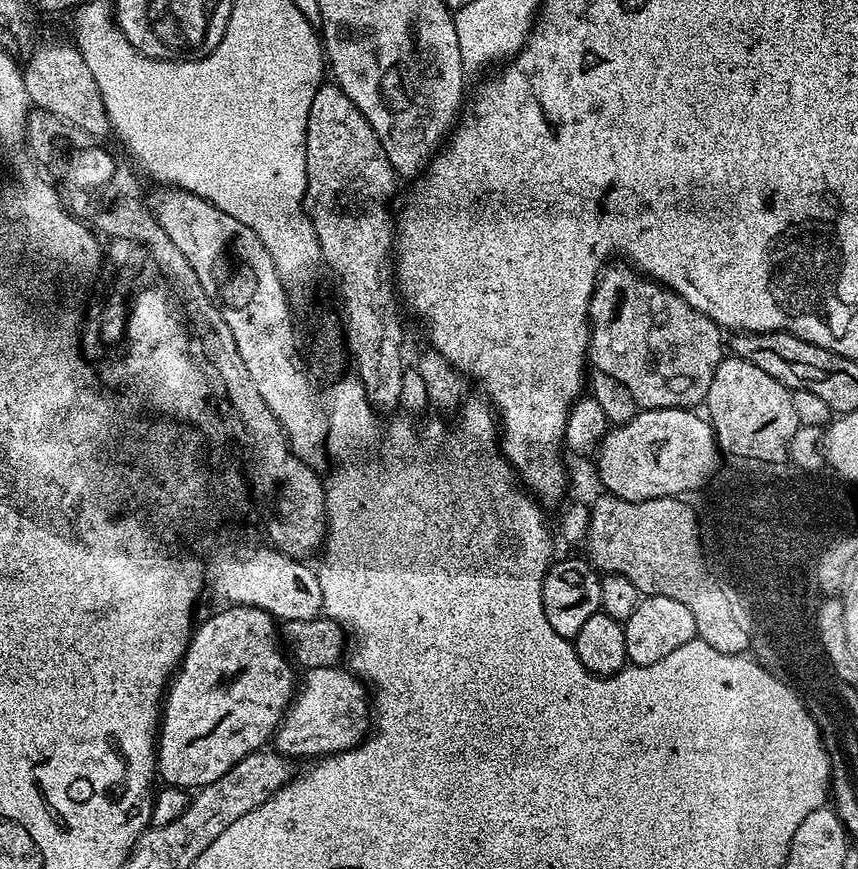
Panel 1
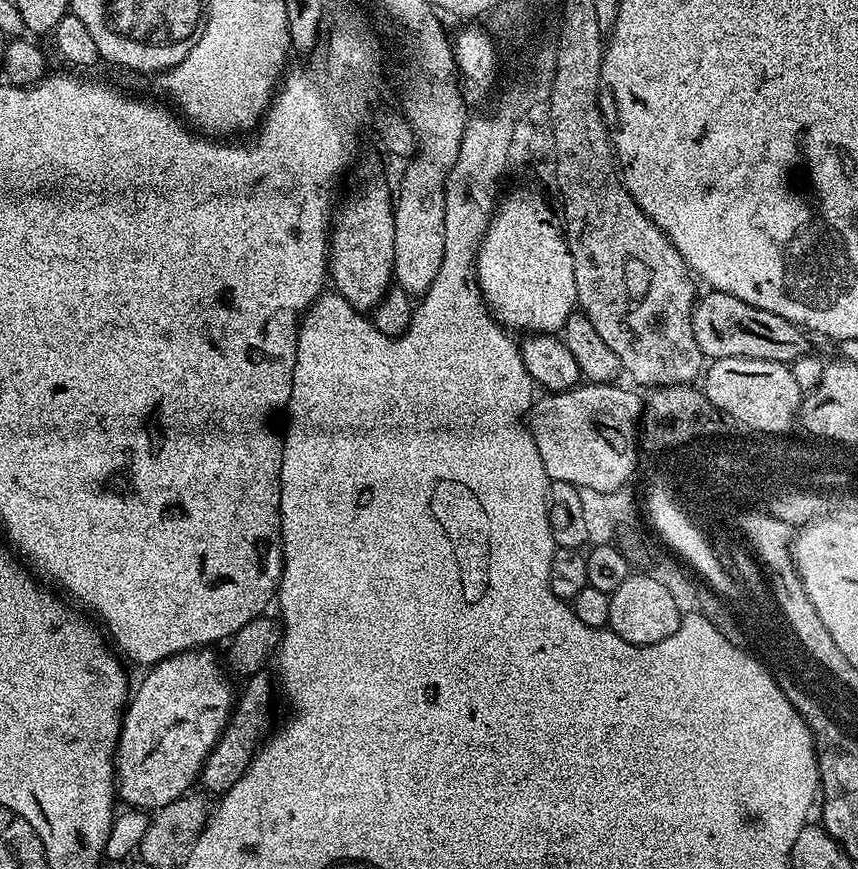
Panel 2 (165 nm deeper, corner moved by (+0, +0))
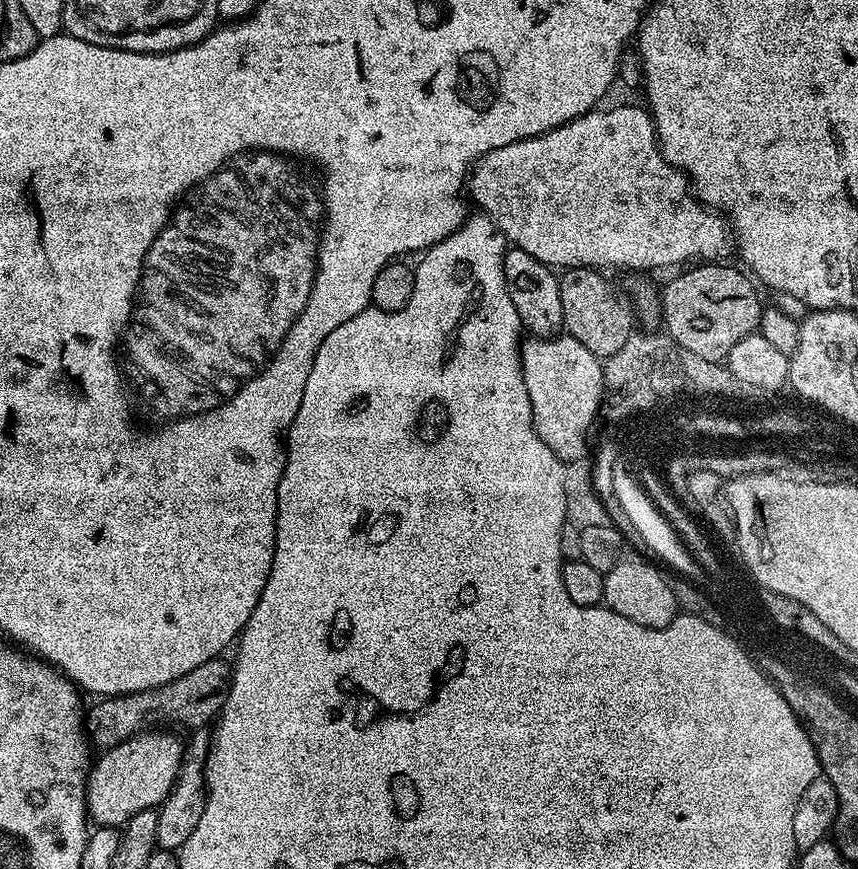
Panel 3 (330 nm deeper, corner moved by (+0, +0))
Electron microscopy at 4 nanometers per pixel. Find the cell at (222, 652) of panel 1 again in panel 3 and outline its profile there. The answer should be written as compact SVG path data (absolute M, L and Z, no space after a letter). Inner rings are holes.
M149 730L123 740L118 746L101 751L100 761L91 765L88 774L88 819L102 828L119 829L134 814L159 809L176 781L184 753L182 740L170 730Z

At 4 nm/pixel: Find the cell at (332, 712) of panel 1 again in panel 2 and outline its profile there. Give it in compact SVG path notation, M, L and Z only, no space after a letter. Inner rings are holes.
M261 670L252 676L247 677L243 681L244 689L239 689L238 699L235 701L232 713L228 716L228 724L221 730L220 737L216 745L208 752L208 757L204 763L204 768L201 770L198 780L208 792L213 792L216 798L224 795L230 790L230 786L234 786L234 782L238 782L238 778L242 778L242 774L250 766L252 757L256 755L262 741L269 735L272 724L272 680L273 677L267 676L267 671Z

